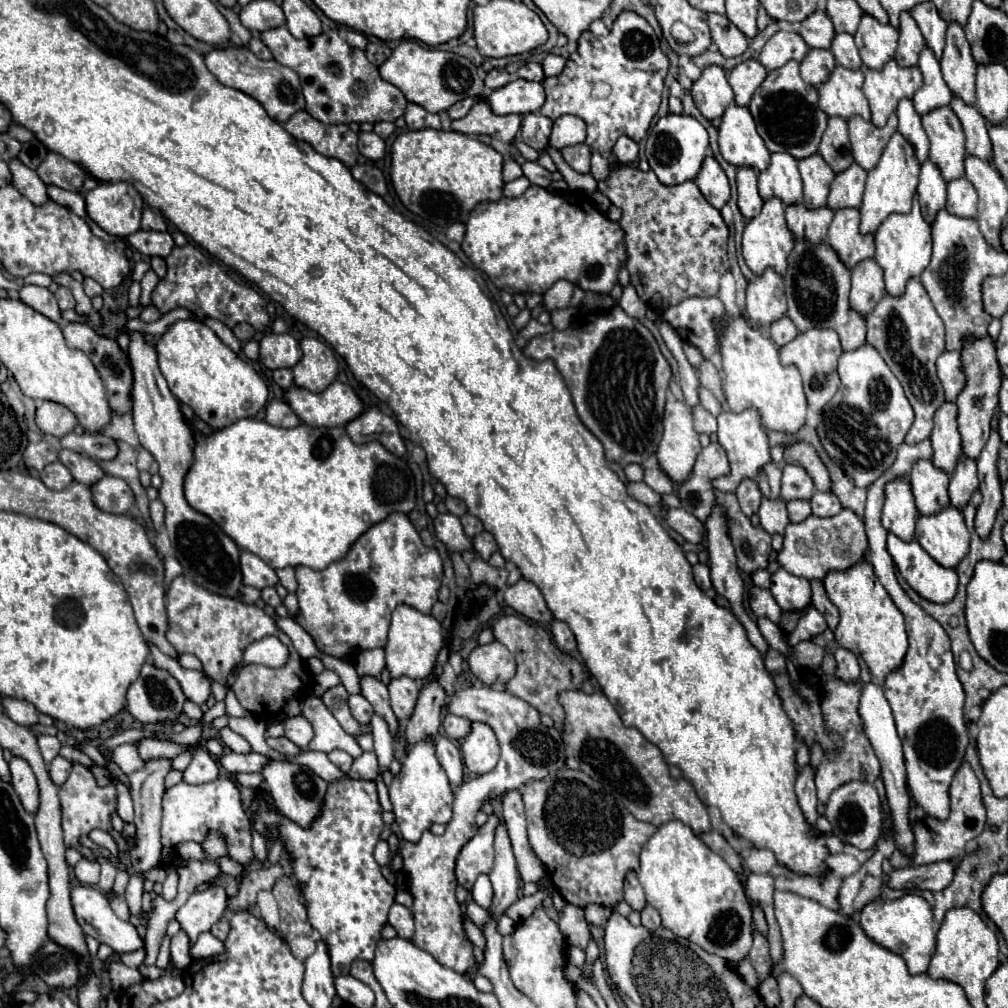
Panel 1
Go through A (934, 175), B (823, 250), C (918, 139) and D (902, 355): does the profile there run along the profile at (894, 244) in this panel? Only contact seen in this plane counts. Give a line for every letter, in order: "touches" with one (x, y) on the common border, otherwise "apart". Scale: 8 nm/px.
A: touches (921, 212)
B: apart
C: apart
D: touches (904, 287)

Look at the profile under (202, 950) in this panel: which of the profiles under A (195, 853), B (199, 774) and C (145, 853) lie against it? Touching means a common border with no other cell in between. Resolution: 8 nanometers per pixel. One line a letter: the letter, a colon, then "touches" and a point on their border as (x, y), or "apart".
A: apart
B: apart
C: apart

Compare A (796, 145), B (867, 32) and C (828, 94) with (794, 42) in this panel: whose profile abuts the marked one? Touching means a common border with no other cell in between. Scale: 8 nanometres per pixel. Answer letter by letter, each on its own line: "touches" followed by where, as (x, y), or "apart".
A: touches (784, 63)
B: apart
C: apart

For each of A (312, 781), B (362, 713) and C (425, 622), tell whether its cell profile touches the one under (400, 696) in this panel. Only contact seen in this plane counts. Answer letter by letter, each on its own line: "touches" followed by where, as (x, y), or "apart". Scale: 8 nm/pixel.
A: apart
B: apart
C: touches (407, 677)

